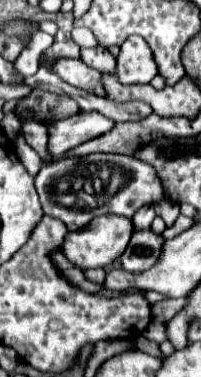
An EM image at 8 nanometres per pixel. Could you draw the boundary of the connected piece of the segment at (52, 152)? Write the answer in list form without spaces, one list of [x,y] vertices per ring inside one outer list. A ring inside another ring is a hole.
[[[81,111],[77,115],[71,115],[67,119],[61,119],[59,123],[49,123],[49,157],[61,157],[69,149],[95,139],[103,133],[107,133],[115,121],[107,119],[105,115],[99,115],[97,111]]]

